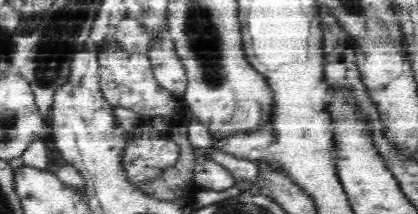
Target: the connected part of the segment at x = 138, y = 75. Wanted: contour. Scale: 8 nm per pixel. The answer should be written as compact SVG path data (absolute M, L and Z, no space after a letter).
M106 50L98 54L100 58L100 81L103 97L113 106L132 108L142 115L153 117L163 115L175 120L173 127L177 132L179 129L179 114L177 97L168 90L163 89L153 76L152 64L147 55L130 54L125 50Z

